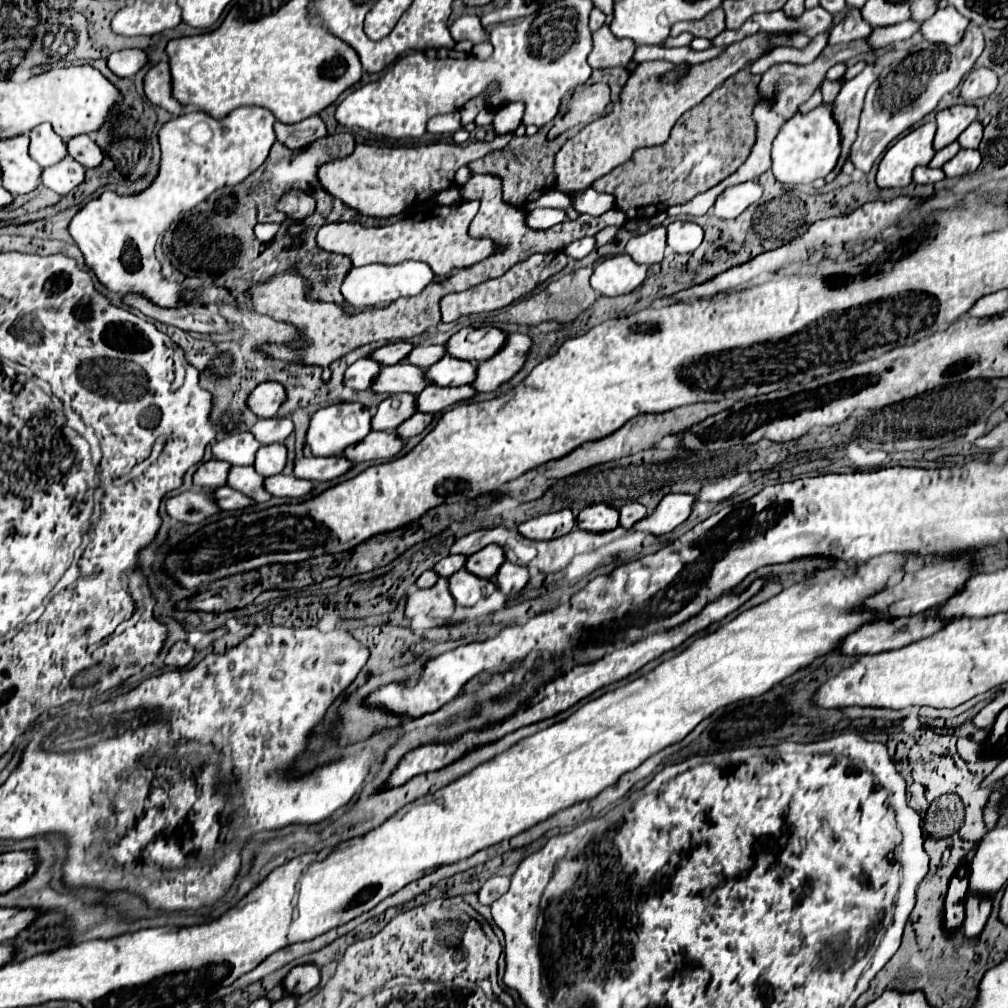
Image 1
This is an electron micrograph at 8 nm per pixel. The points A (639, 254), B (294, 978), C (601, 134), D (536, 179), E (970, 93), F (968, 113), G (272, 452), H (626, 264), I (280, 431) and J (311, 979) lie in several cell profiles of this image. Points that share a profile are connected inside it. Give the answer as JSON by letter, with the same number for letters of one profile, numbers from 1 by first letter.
{"A":1,"B":2,"C":3,"D":4,"E":5,"F":6,"G":7,"H":8,"I":9,"J":2}

